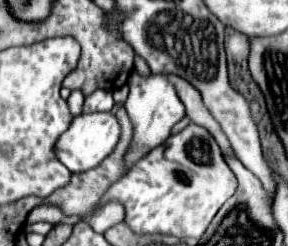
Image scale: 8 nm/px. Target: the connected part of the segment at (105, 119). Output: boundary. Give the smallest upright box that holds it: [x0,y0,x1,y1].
[54,112,120,172]

